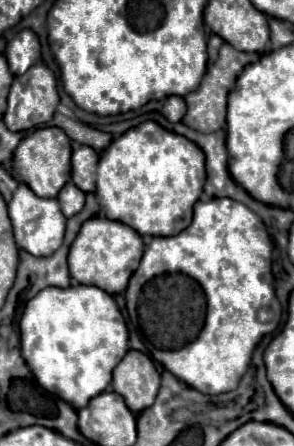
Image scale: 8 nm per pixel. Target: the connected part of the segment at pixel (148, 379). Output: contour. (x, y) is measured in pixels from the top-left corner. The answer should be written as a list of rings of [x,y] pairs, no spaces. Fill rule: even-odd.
[[[128,351],[114,369],[112,389],[126,399],[130,411],[140,413],[154,403],[160,389],[160,375],[148,355]]]

